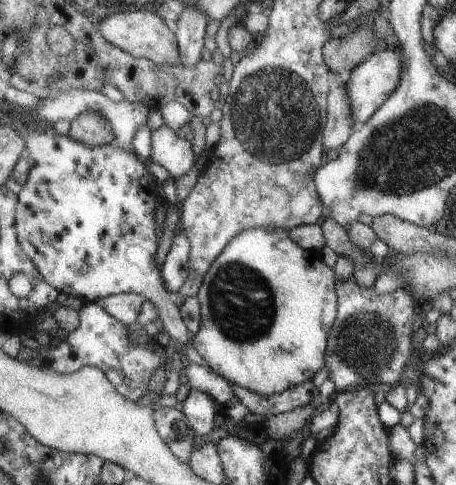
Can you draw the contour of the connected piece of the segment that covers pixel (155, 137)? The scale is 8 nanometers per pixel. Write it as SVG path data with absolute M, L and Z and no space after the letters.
M163 123L150 130L150 154L147 159L160 164L175 180L185 174L193 164L189 141L179 138L174 130Z

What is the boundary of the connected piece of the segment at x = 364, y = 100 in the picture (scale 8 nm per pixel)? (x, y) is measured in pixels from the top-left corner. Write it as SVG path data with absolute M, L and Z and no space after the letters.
M396 45L375 54L370 53L361 64L346 74L346 91L350 99L350 113L355 126L362 125L385 102L391 91L398 85L402 67L402 51Z

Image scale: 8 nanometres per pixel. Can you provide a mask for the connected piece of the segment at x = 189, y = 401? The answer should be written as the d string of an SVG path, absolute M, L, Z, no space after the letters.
M191 388L182 401L181 412L197 437L209 433L213 428L213 416L219 416L217 404L210 395L205 391Z

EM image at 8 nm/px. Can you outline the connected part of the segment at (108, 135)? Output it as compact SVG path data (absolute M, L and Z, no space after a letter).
M85 111L74 118L67 134L91 146L99 146L115 141L113 129L111 121L104 114Z

